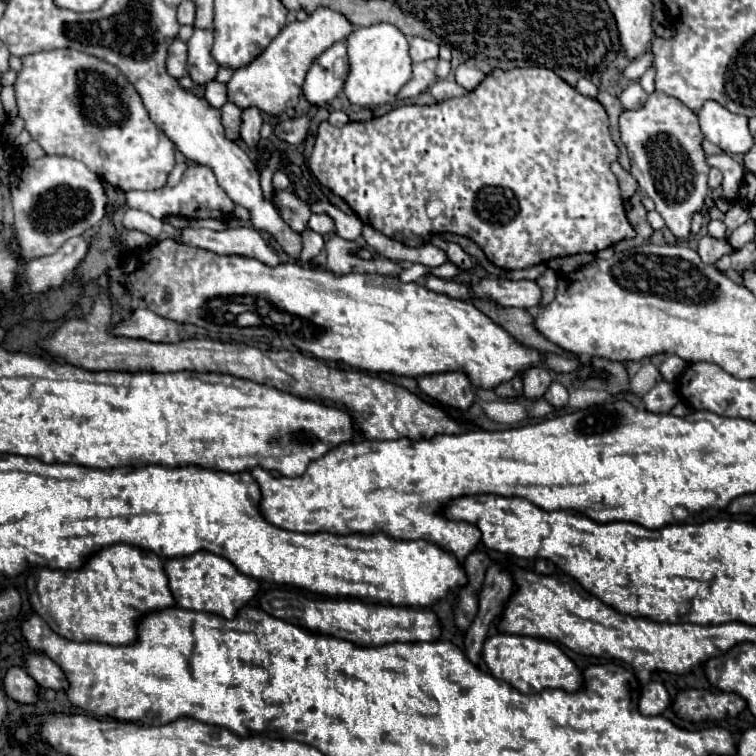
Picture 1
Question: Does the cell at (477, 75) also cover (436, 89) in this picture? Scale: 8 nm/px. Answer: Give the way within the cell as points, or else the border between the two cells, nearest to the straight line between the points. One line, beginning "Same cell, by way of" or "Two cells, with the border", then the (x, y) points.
Two cells, with the border (452, 77), (461, 86), (463, 86), (465, 90), (468, 91)

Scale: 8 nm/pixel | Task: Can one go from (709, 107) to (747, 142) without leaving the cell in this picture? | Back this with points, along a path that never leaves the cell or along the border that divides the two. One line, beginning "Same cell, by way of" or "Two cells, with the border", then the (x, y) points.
Same cell, by way of (713, 126), (728, 131)

